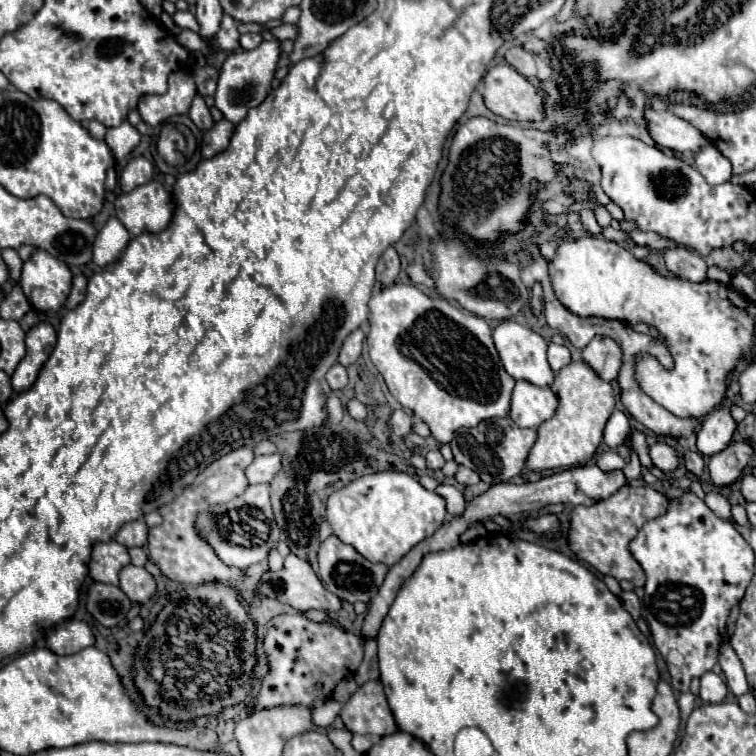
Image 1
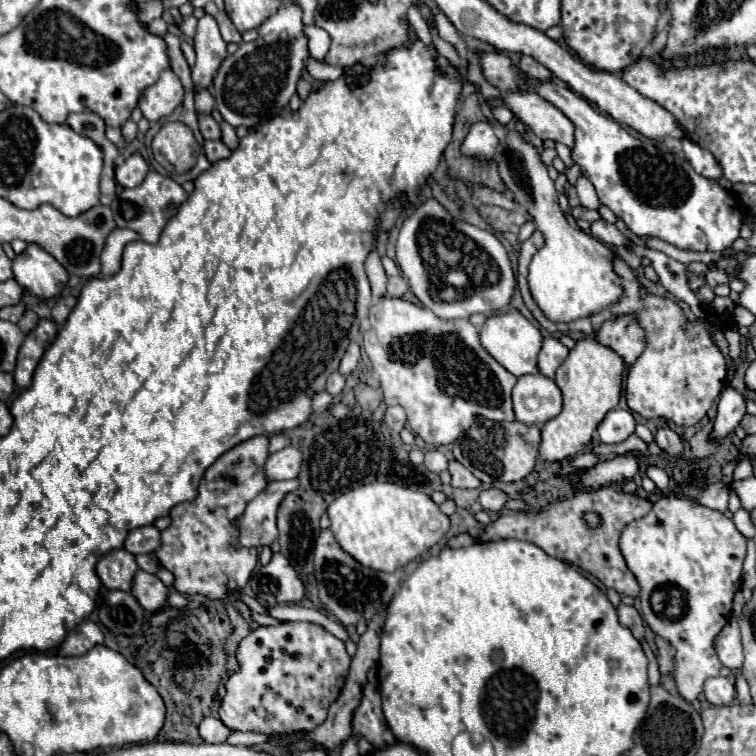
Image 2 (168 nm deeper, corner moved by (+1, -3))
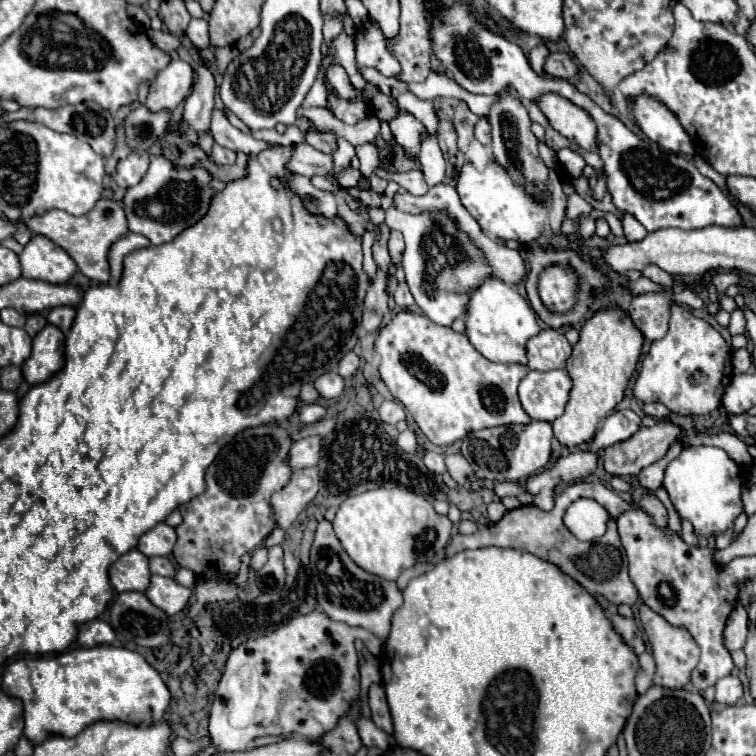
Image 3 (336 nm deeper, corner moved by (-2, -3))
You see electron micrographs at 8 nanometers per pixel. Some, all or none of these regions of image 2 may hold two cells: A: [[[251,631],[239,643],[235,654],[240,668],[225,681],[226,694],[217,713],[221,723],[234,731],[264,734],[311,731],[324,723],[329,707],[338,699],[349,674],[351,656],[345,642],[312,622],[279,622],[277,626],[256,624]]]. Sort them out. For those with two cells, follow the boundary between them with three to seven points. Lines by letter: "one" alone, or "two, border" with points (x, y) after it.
A: one

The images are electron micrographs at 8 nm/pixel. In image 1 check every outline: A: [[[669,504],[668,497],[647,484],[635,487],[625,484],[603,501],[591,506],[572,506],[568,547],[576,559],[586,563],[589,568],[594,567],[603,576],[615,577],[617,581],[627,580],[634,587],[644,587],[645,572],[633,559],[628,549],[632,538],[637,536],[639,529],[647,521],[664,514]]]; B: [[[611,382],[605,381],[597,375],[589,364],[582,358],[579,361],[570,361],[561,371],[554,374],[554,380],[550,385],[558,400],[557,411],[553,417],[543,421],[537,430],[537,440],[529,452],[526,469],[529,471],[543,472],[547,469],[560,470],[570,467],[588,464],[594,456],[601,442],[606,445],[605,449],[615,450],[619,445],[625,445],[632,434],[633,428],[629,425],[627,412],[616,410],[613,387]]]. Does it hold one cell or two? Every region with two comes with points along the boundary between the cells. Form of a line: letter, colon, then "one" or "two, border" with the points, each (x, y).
A: one
B: two, border (615, 410), (608, 416), (604, 424), (602, 441)

